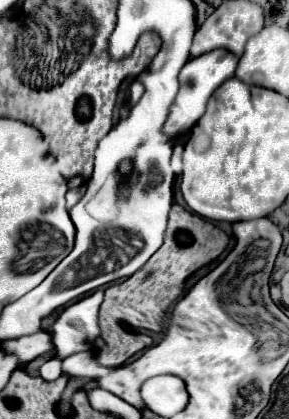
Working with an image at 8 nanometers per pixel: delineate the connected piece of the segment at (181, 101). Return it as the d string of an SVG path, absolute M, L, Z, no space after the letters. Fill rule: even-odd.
M215 49L215 51L209 51L201 57L187 61L185 67L181 69L181 73L179 73L179 93L177 93L173 105L171 105L171 113L169 113L169 119L165 123L165 133L173 135L173 137L187 133L205 113L205 105L207 105L209 97L213 95L213 91L223 81L227 81L235 75L237 63L239 63L239 57L225 51L225 49Z

